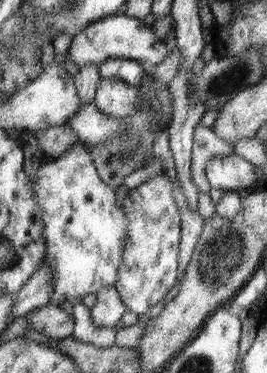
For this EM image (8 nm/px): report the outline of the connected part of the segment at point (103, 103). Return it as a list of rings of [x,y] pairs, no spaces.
[[[102,77],[94,103],[101,112],[115,118],[131,117],[138,109],[139,88],[117,79]]]

